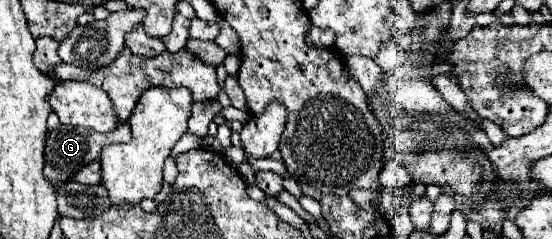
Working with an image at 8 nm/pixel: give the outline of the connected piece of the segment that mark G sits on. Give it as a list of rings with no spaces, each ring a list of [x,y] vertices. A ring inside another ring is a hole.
[[[119,123],[113,131],[109,133],[97,133],[91,129],[83,129],[83,127],[67,127],[61,125],[57,131],[49,131],[47,135],[47,147],[45,147],[45,177],[53,183],[59,185],[63,181],[69,181],[69,177],[73,173],[77,173],[81,167],[85,167],[87,163],[95,161],[101,153],[101,149],[109,143],[127,143],[131,141],[131,127],[129,123]]]

